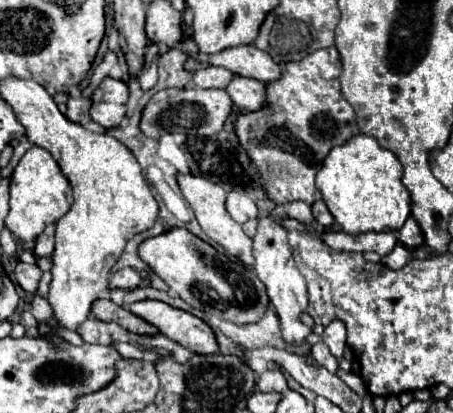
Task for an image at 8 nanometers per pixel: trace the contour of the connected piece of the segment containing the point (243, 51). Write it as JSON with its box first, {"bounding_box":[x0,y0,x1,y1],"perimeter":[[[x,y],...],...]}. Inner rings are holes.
{"bounding_box":[196,44,282,84],"perimeter":[[[254,44],[252,46],[238,46],[238,48],[228,48],[220,54],[212,54],[212,56],[204,56],[202,52],[196,52],[198,60],[210,62],[212,66],[222,66],[228,68],[232,72],[236,72],[238,76],[244,78],[254,78],[258,82],[270,84],[274,80],[280,78],[282,70],[280,66],[270,58],[268,52],[258,50]]]}

